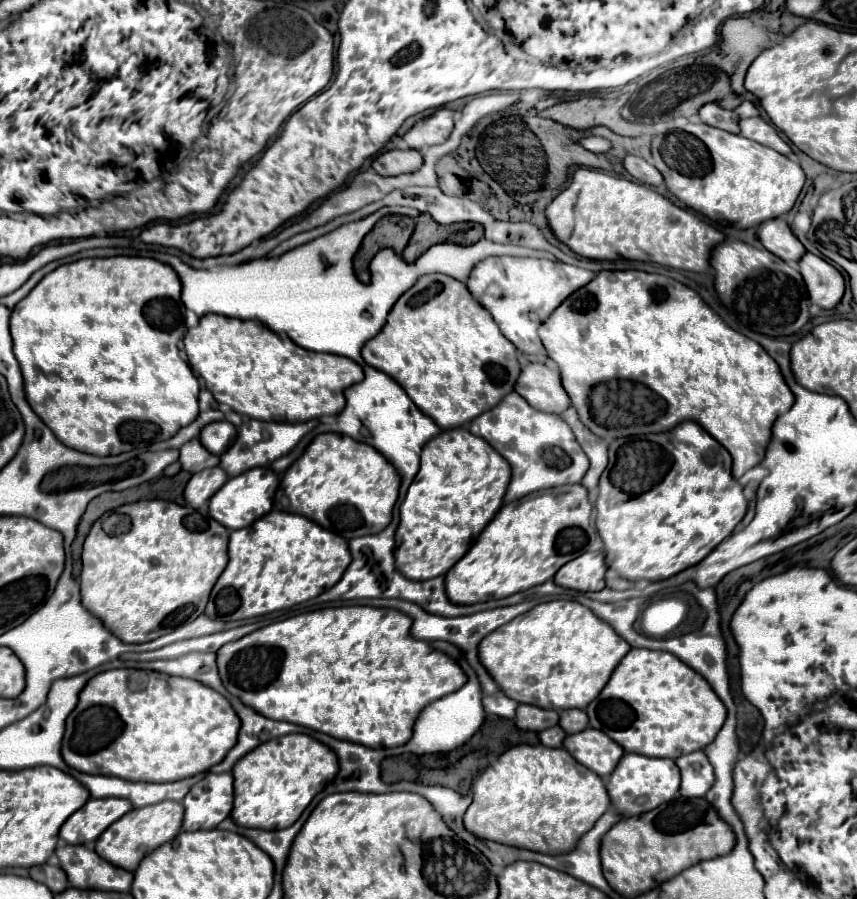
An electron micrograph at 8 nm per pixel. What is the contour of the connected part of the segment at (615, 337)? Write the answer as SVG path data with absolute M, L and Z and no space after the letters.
M638 270L598 272L594 280L572 292L548 316L538 336L560 368L562 388L570 404L592 434L610 440L658 434L672 430L682 420L692 420L730 452L736 480L760 464L772 436L772 420L792 406L792 392L766 350L726 326L692 288L662 274Z

